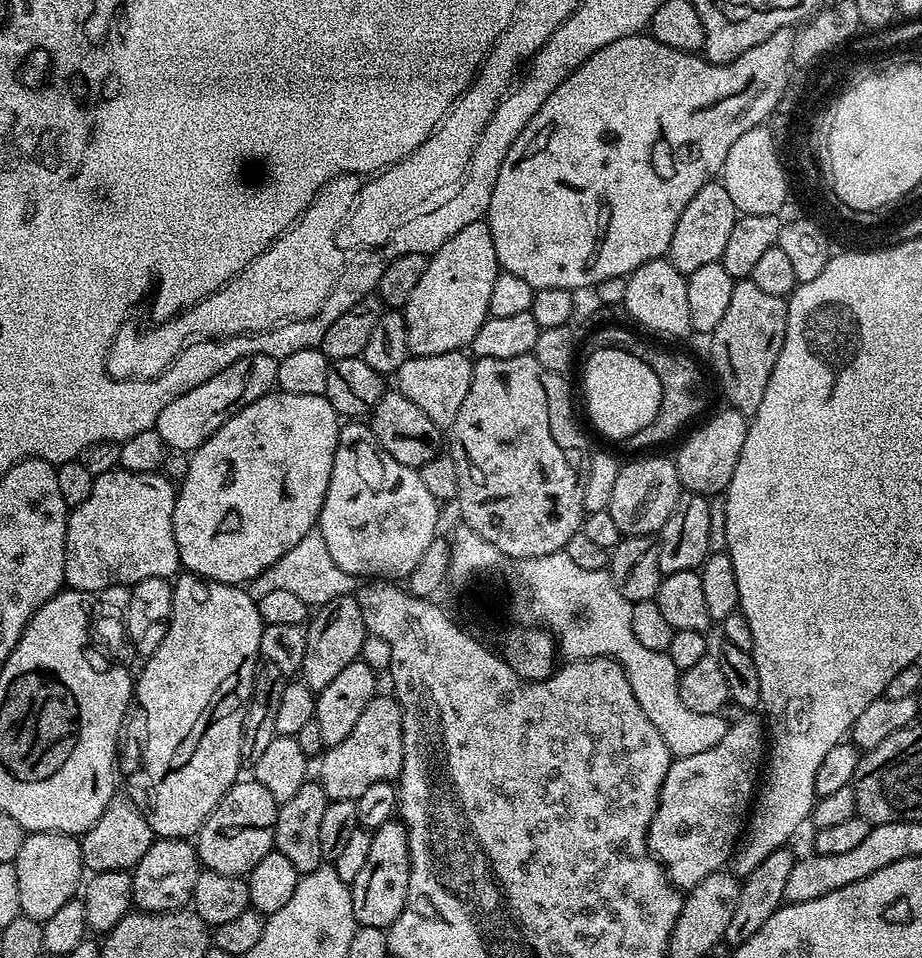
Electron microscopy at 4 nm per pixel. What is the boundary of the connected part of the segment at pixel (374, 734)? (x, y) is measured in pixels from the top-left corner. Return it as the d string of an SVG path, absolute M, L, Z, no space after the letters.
M377 694L362 710L354 730L342 738L342 742L325 747L319 757L319 784L324 787L329 801L348 799L356 801L366 794L369 786L378 782L392 782L402 770L402 710L396 697L391 694Z

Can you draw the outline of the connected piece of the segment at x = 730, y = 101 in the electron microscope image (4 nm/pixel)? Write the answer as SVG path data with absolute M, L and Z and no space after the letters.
M637 34L626 38L618 38L618 42L610 42L610 46L602 46L602 50L598 50L590 59L582 62L582 66L578 66L578 70L574 70L566 78L566 82L562 82L562 86L558 86L558 90L554 90L554 94L550 94L550 98L546 98L546 102L542 102L542 110L538 110L538 114L534 114L534 118L530 118L526 130L522 130L522 134L518 134L518 142L514 142L514 146L510 146L510 154L506 154L506 158L502 162L502 170L498 170L498 182L494 182L494 195L490 198L486 223L493 234L494 250L497 251L499 267L510 274L520 275L535 290L548 287L579 290L578 288L588 287L588 289L591 289L604 279L614 278L615 276L627 277L638 266L642 266L651 260L661 259L667 253L670 238L674 238L674 226L678 226L678 218L682 214L682 210L686 210L690 198L694 198L694 194L698 194L698 190L702 190L702 186L713 183L719 177L722 166L726 162L726 154L730 154L730 146L734 146L734 142L738 142L738 138L742 138L742 134L746 134L746 130L761 127L767 121L764 119L768 115L771 117L781 107L780 99L783 98L784 91L789 90L790 80L748 80L748 72L756 72L756 64L772 64L772 56L780 56L780 54L774 54L774 48L754 46L751 52L742 54L737 60L731 60L728 64L711 64L703 55L679 52L670 46L662 46L662 42L658 42L650 34Z

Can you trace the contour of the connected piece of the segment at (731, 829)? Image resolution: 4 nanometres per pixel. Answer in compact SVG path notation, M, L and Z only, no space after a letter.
M744 714L741 720L732 720L726 730L726 735L722 737L722 742L718 742L718 746L710 746L710 750L702 750L702 754L690 754L673 759L670 770L666 774L666 778L662 782L662 790L660 791L660 801L656 807L654 818L648 827L648 850L651 855L655 856L661 864L664 865L668 879L672 881L675 888L687 890L698 886L698 882L702 882L702 878L706 878L710 874L721 871L727 865L728 859L732 857L732 850L736 847L736 842L740 838L744 825L750 815L750 809L754 803L754 793L758 788L758 777L762 772L762 765L766 760L766 728L756 714Z

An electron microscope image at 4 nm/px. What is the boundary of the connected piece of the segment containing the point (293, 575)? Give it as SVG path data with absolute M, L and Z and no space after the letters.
M319 530L308 532L300 542L287 550L282 558L278 558L273 565L262 570L257 577L246 584L246 591L252 600L260 600L273 590L287 590L302 598L302 602L306 602L309 606L329 604L336 598L349 595L353 588L354 577L334 562L333 555L326 546L326 538L322 538Z

